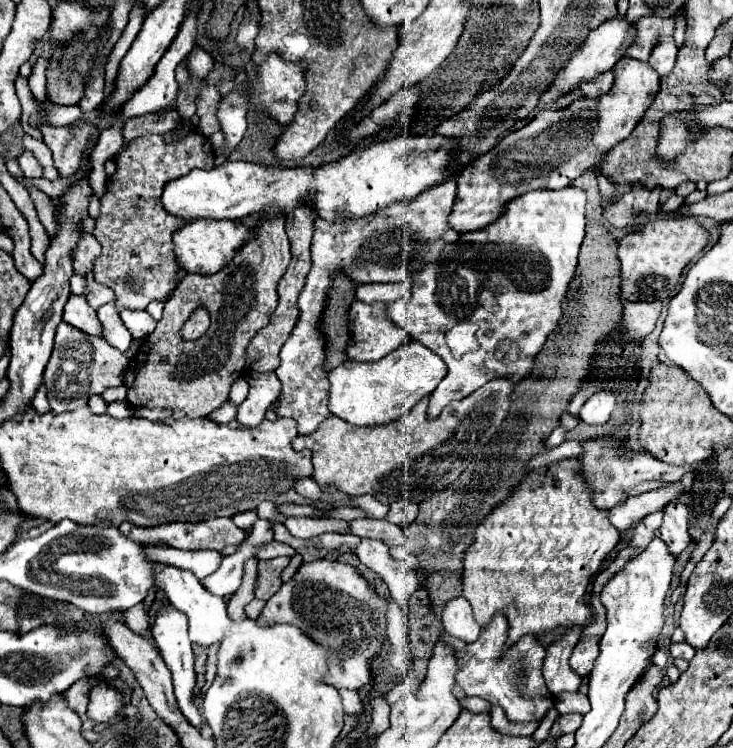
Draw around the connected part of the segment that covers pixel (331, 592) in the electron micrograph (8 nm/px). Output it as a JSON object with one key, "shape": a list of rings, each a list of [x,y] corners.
{"shape":[[[314,560],[302,564],[296,576],[290,582],[284,582],[280,590],[266,602],[258,624],[272,626],[272,624],[292,624],[298,626],[306,636],[314,642],[322,644],[328,656],[328,672],[326,682],[338,690],[360,690],[372,680],[372,662],[380,656],[382,642],[386,640],[386,610],[390,598],[384,598],[368,584],[368,580],[356,572],[356,568],[338,562],[338,560]]]}

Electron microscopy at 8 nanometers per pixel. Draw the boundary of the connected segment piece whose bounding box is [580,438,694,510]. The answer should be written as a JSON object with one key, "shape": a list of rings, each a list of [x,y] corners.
{"shape":[[[598,438],[598,440],[588,440],[582,442],[584,454],[580,456],[582,462],[582,474],[586,482],[594,490],[594,506],[610,510],[618,506],[622,500],[626,500],[626,488],[632,488],[636,484],[648,482],[648,480],[664,480],[664,482],[678,482],[684,474],[694,472],[694,466],[684,464],[684,466],[674,466],[666,464],[650,454],[636,452],[632,446],[624,444],[620,438]]]}

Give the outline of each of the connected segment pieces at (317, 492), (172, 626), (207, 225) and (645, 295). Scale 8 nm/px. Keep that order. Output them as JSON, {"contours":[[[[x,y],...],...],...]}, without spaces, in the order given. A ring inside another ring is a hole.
{"contours":[[[[306,478],[306,480],[296,480],[294,490],[300,492],[300,496],[306,498],[306,500],[314,500],[314,502],[318,500],[318,502],[320,502],[320,498],[324,498],[320,486],[318,486],[314,480],[310,480],[310,478]]],[[[162,606],[158,612],[156,612],[156,618],[154,618],[154,624],[150,628],[150,636],[160,652],[160,656],[164,658],[166,666],[170,668],[172,672],[172,680],[174,680],[174,694],[176,694],[176,700],[180,704],[180,710],[182,714],[186,716],[186,720],[194,726],[194,728],[202,728],[204,720],[202,720],[202,714],[200,710],[192,704],[192,688],[196,684],[196,672],[194,672],[194,666],[192,666],[192,642],[188,638],[188,618],[186,614],[182,614],[180,610],[176,610],[174,606]]],[[[194,220],[182,230],[178,230],[178,234],[174,234],[178,264],[184,272],[204,276],[216,274],[234,258],[234,254],[250,240],[250,236],[252,232],[236,220]]],[[[658,216],[644,226],[646,228],[626,234],[618,242],[618,260],[622,262],[620,298],[626,302],[666,300],[674,294],[686,264],[690,264],[710,240],[708,230],[696,218],[674,220],[672,216]]]]}

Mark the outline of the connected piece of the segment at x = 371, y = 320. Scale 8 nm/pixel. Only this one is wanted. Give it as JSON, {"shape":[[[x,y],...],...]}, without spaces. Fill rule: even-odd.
{"shape":[[[354,302],[350,306],[350,344],[348,358],[358,362],[376,362],[406,342],[406,332],[390,320],[386,304]]]}

